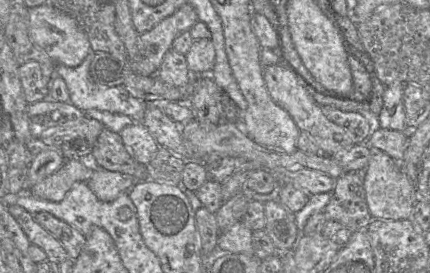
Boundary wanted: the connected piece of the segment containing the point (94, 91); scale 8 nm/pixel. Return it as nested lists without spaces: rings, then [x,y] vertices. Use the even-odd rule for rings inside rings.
[[[92,55],[77,67],[55,64],[55,74],[61,76],[68,87],[69,102],[80,110],[98,109],[131,117],[142,122],[148,102],[132,96],[123,85],[101,86],[92,82],[89,67]]]

